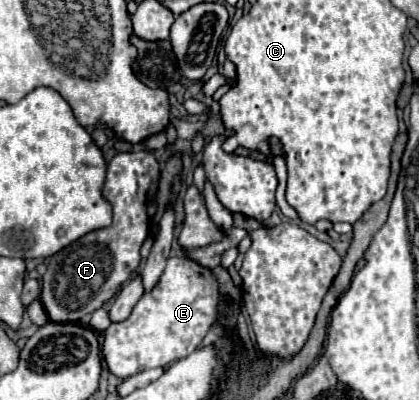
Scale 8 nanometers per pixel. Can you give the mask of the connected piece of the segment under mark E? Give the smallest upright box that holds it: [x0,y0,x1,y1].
[103,256,219,380]

